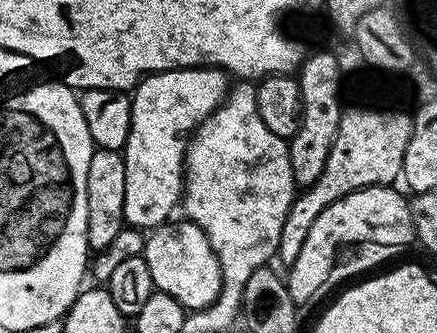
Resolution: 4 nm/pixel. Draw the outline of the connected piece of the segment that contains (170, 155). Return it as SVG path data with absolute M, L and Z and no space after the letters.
M182 67L174 71L160 71L157 75L147 75L145 79L140 80L131 92L132 112L130 113L130 133L128 140L122 152L126 161L126 201L124 202L124 221L129 228L132 229L155 229L162 223L169 222L172 210L179 208L182 203L184 194L184 169L186 166L186 140L191 136L192 132L200 126L210 113L214 113L214 109L219 107L224 101L225 95L230 90L230 76L227 71L220 70L219 67Z

